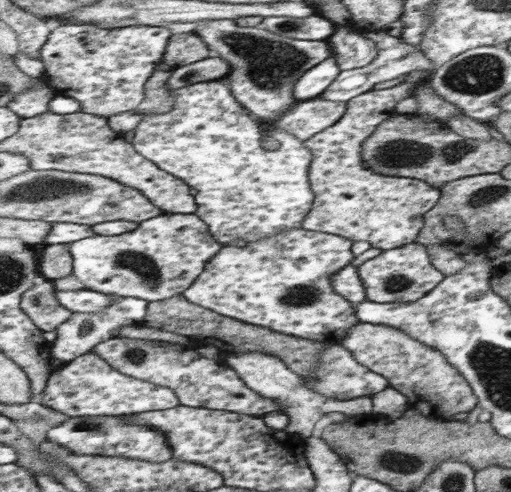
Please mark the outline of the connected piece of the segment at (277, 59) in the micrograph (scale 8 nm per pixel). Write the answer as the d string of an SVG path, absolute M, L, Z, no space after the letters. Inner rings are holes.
M233 20L205 22L199 24L195 32L203 36L207 44L211 44L211 50L215 50L223 60L229 62L231 70L227 78L234 96L253 116L267 123L281 118L298 102L293 90L302 75L333 55L325 40L289 40L267 30L241 28Z

